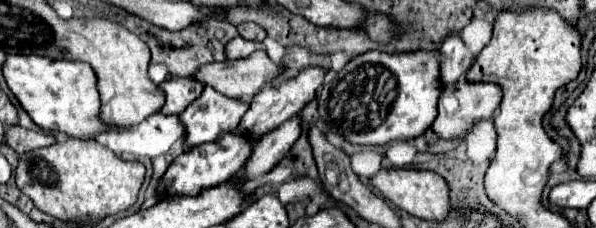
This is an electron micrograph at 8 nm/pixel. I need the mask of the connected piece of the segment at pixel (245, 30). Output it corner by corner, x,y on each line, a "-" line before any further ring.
244,22
244,24
238,24
238,34
244,38
244,40
256,40
256,42
262,42
266,38
266,32
254,24
254,22

